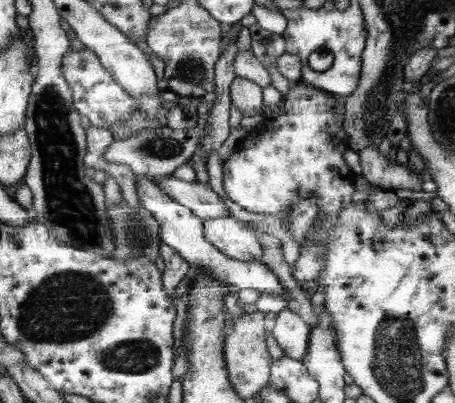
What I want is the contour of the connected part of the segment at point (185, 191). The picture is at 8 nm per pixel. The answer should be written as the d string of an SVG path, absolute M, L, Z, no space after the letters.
M164 175L159 186L172 200L190 208L190 211L202 221L231 216L222 199L209 184L200 184L196 180L186 182L174 175Z

